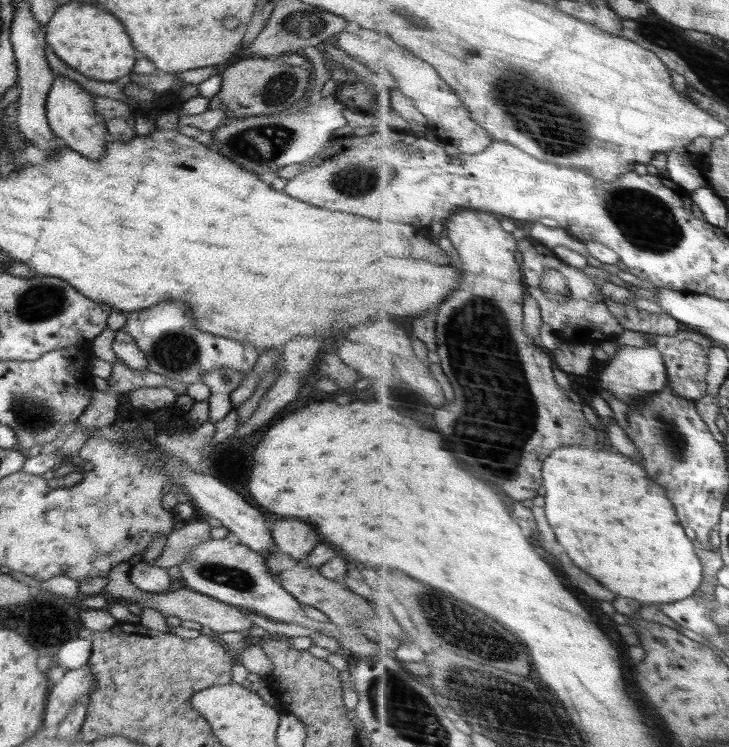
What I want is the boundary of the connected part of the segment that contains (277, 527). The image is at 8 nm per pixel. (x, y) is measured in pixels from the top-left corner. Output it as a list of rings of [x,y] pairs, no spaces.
[[[278,520],[270,531],[275,550],[303,561],[318,544],[318,534],[312,526],[298,520]]]

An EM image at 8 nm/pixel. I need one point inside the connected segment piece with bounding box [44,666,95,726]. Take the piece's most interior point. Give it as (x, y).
(75, 685)

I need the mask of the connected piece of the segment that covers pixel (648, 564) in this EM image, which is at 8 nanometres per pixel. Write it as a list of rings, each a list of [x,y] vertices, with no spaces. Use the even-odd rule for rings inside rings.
[[[564,446],[549,456],[544,474],[547,489],[545,509],[559,543],[580,568],[596,576],[604,586],[616,590],[620,596],[648,604],[684,601],[694,596],[702,586],[704,566],[698,558],[694,539],[686,534],[686,528],[676,514],[674,502],[666,496],[666,488],[648,478],[648,470],[632,458],[612,450],[598,450],[595,446]]]

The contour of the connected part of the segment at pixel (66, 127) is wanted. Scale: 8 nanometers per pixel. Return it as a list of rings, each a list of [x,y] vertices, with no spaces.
[[[56,75],[47,94],[45,107],[50,130],[64,140],[66,147],[88,156],[90,160],[98,160],[104,154],[109,139],[108,130],[105,120],[96,112],[92,93],[82,90],[76,81]]]

